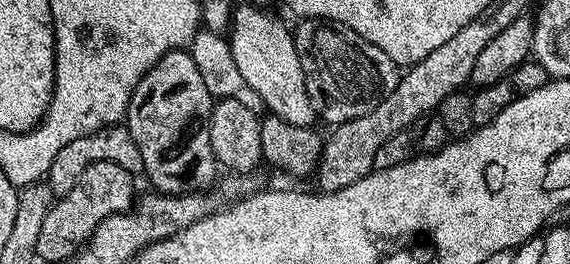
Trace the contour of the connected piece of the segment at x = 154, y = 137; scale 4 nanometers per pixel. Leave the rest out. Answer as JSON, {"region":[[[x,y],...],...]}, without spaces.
{"region":[[[186,49],[171,50],[133,88],[125,125],[141,148],[143,174],[160,194],[194,194],[214,183],[217,163],[209,140],[212,96]]]}

